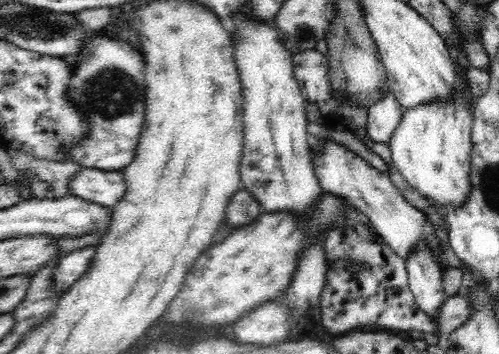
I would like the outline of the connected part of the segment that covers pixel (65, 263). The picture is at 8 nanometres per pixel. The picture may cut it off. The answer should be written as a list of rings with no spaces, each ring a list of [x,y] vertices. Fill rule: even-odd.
[[[89,245],[70,252],[59,260],[59,267],[55,272],[54,281],[57,293],[65,292],[89,271],[91,262],[95,258],[95,252],[97,252],[97,245]]]

